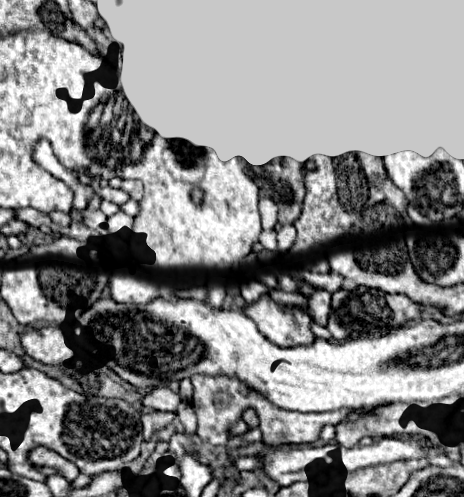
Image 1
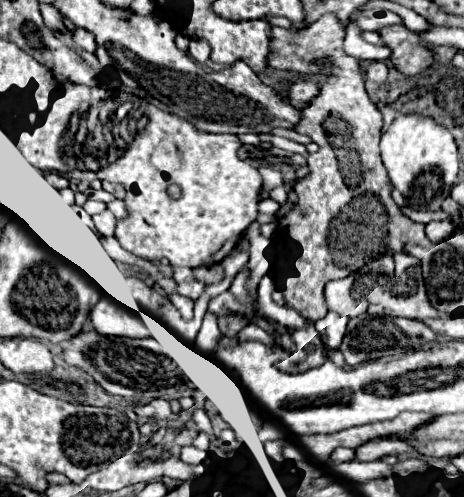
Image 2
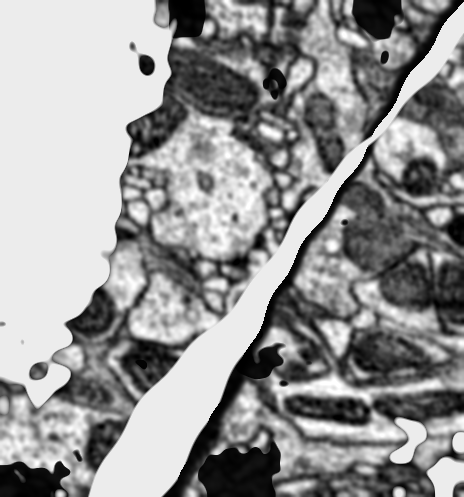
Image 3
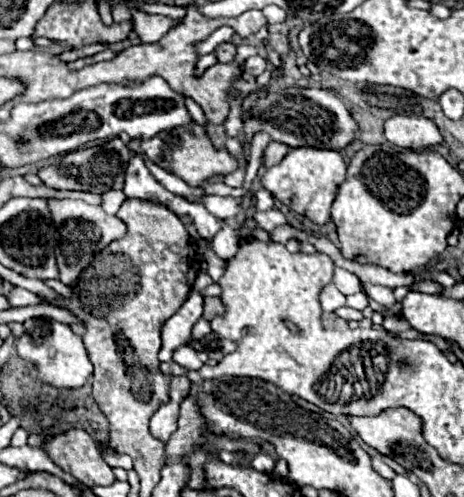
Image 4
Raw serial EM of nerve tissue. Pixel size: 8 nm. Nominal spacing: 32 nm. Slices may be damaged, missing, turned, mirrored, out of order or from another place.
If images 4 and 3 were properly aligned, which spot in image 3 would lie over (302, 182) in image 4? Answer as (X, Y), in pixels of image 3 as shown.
(174, 315)

